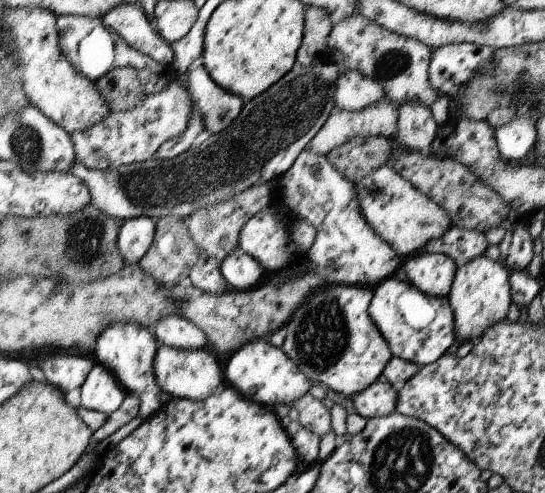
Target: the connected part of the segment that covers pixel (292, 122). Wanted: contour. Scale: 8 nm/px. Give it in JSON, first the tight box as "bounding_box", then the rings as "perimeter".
{"bounding_box":[70,57,340,221],"perimeter":[[[329,57],[319,60],[311,67],[297,62],[280,82],[269,87],[264,94],[249,100],[243,107],[243,99],[239,95],[224,91],[213,82],[202,62],[194,62],[187,71],[187,91],[192,99],[192,109],[198,109],[203,117],[203,129],[212,134],[209,139],[205,139],[199,147],[191,147],[169,160],[152,158],[115,169],[87,169],[77,160],[70,173],[91,189],[91,207],[109,217],[123,221],[135,217],[151,217],[155,221],[166,216],[188,218],[199,207],[216,206],[217,203],[233,199],[233,195],[241,194],[241,191],[249,190],[249,187],[267,184],[271,179],[286,174],[328,122],[331,111],[336,106],[339,73],[340,67]]]}

